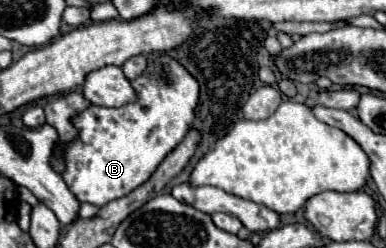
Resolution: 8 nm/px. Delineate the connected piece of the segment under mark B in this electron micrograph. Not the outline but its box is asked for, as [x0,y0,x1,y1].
[53,54,199,208]

